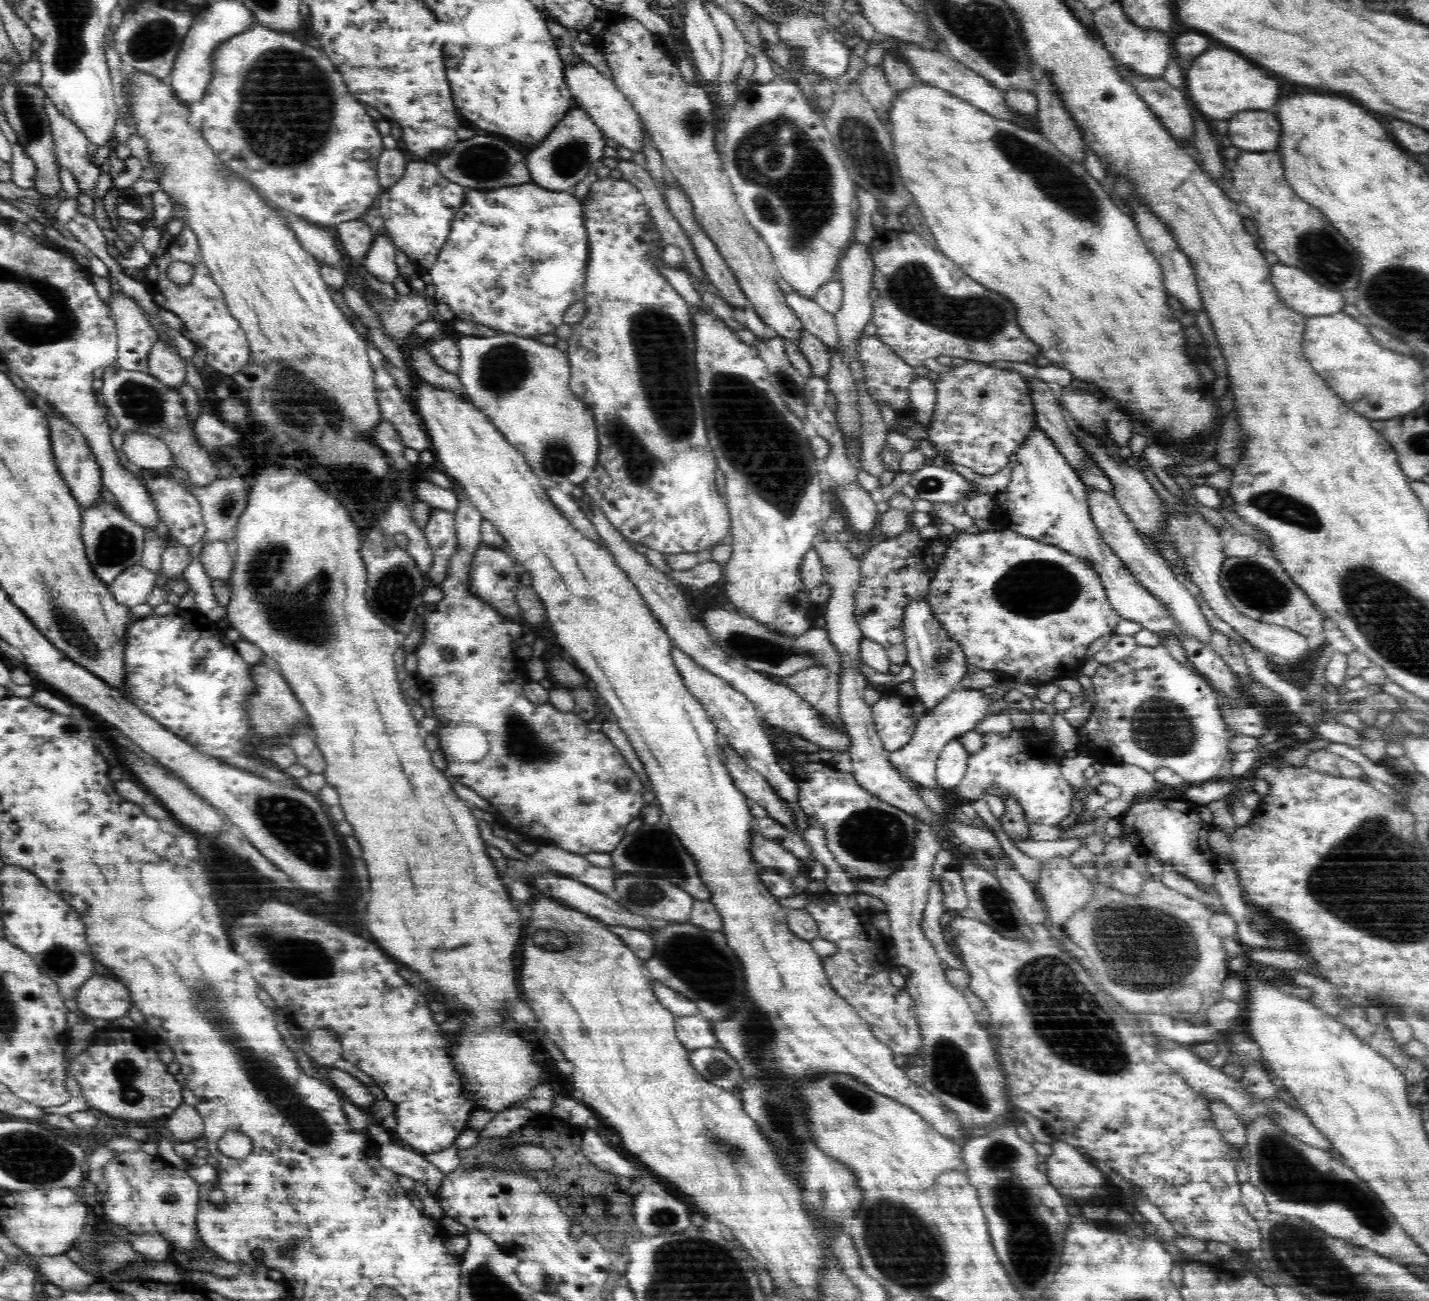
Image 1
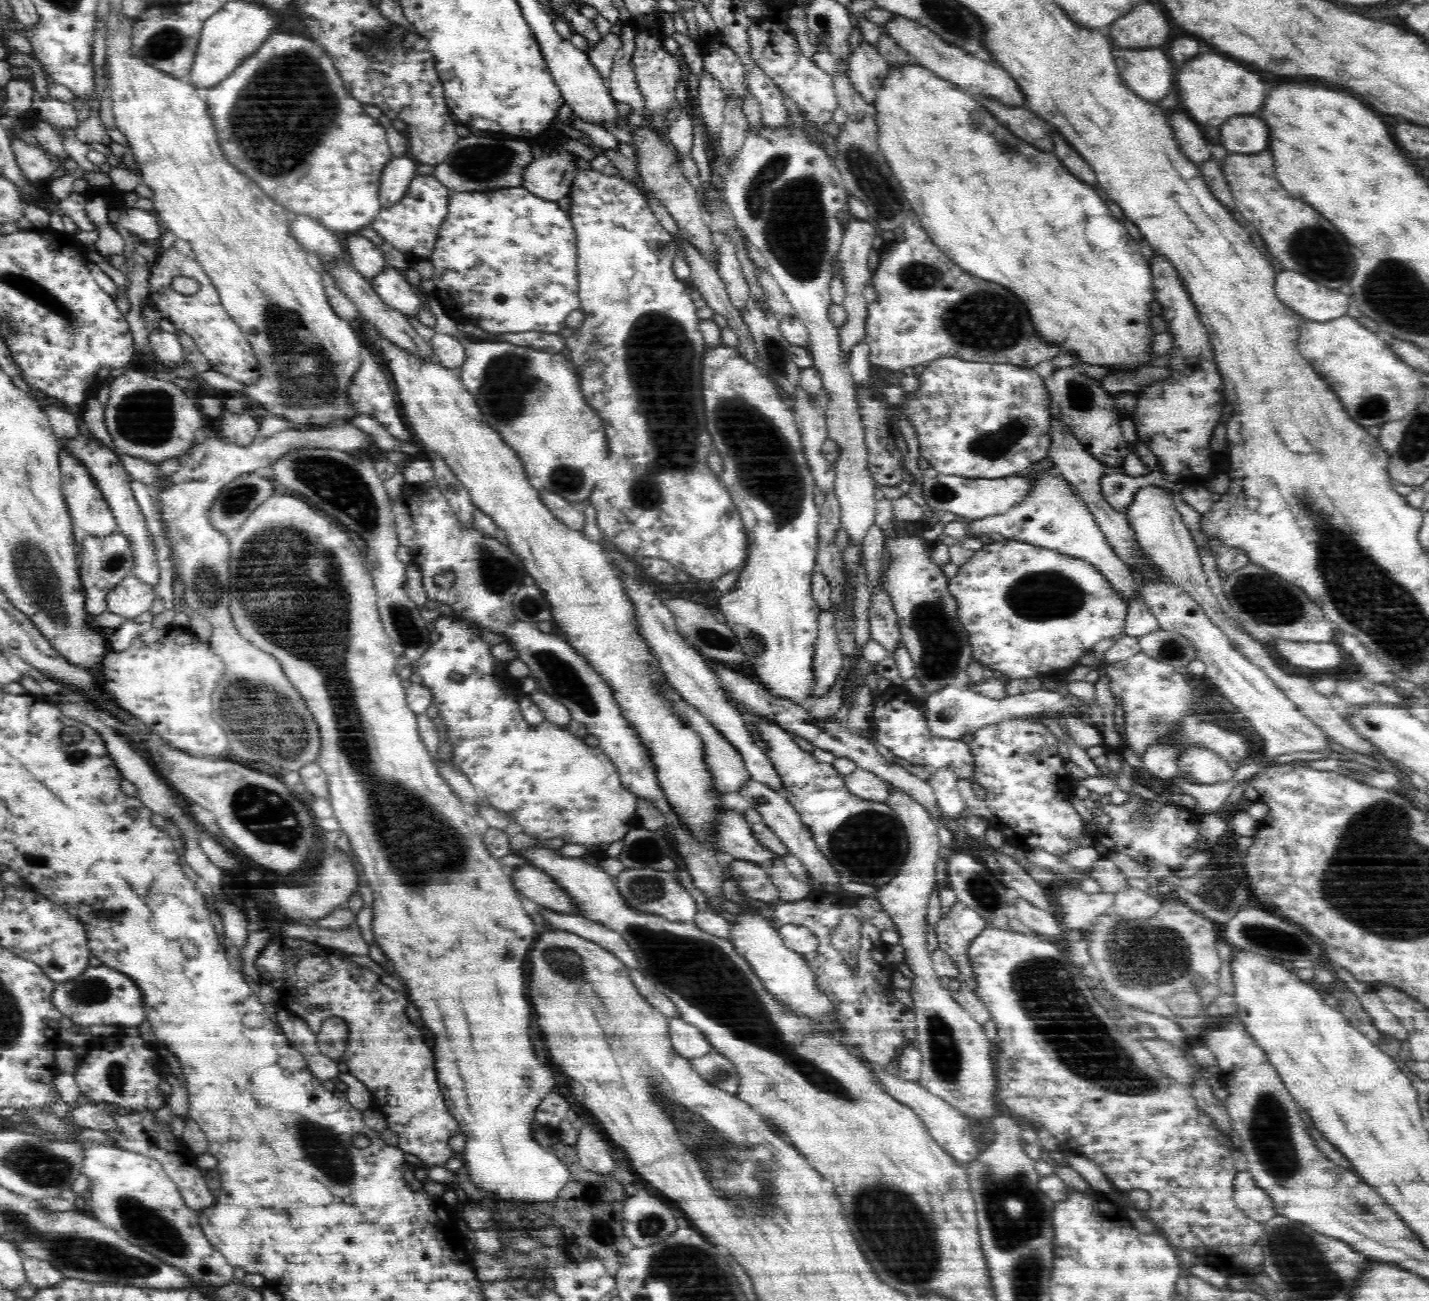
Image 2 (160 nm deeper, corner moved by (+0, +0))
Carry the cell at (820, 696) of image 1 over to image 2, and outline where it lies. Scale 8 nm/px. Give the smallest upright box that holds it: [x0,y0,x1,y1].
[812,611,844,698]

